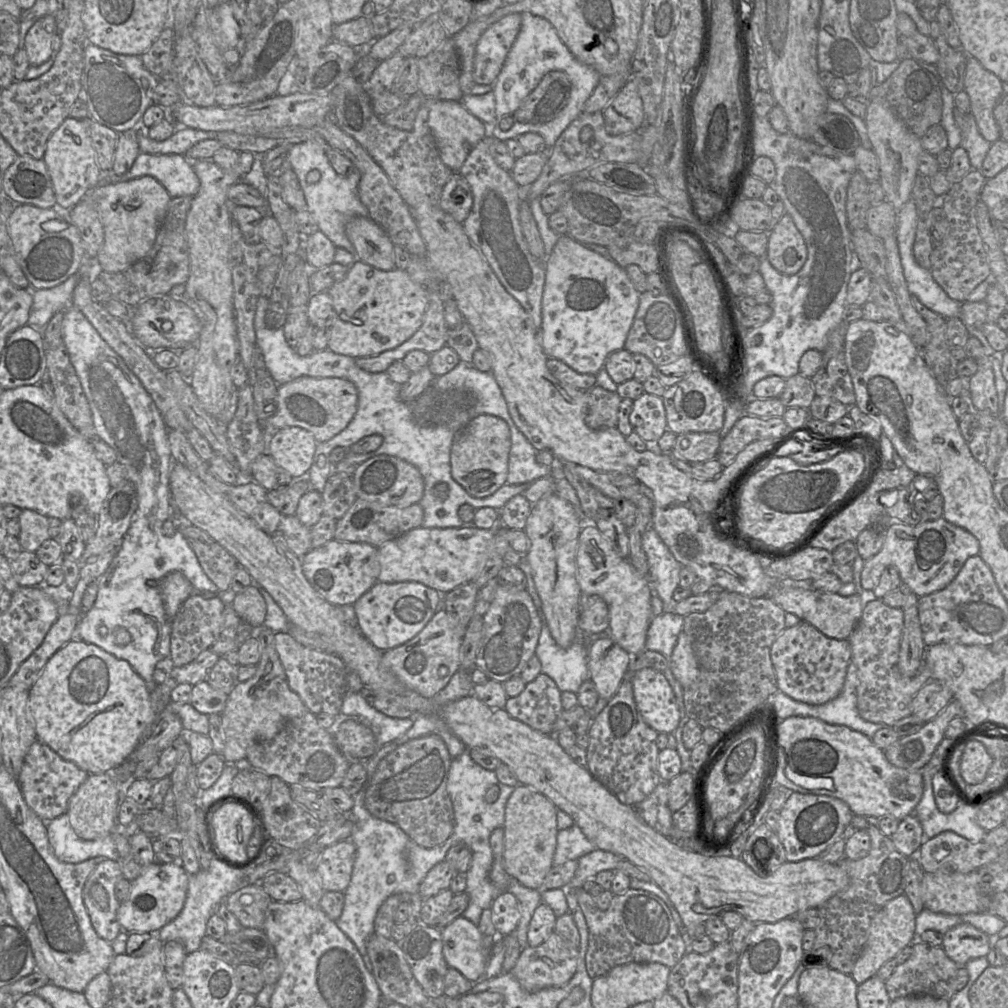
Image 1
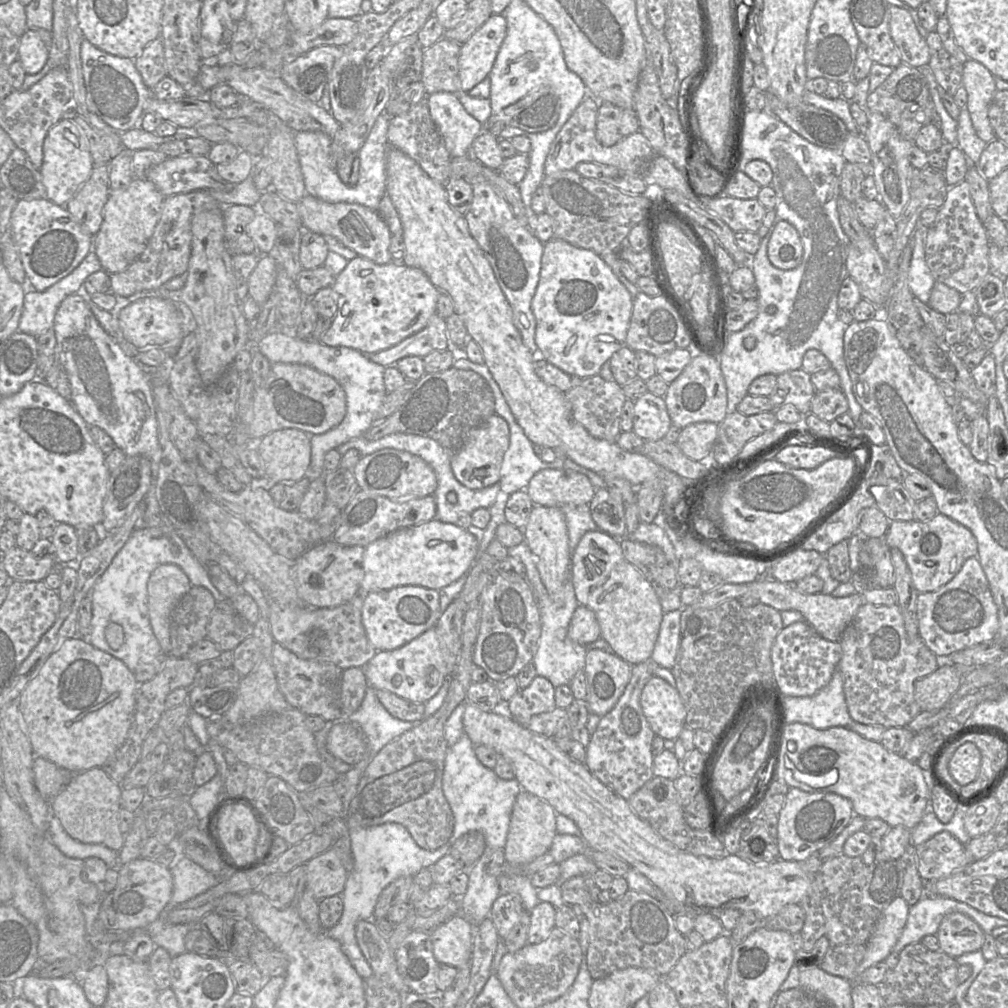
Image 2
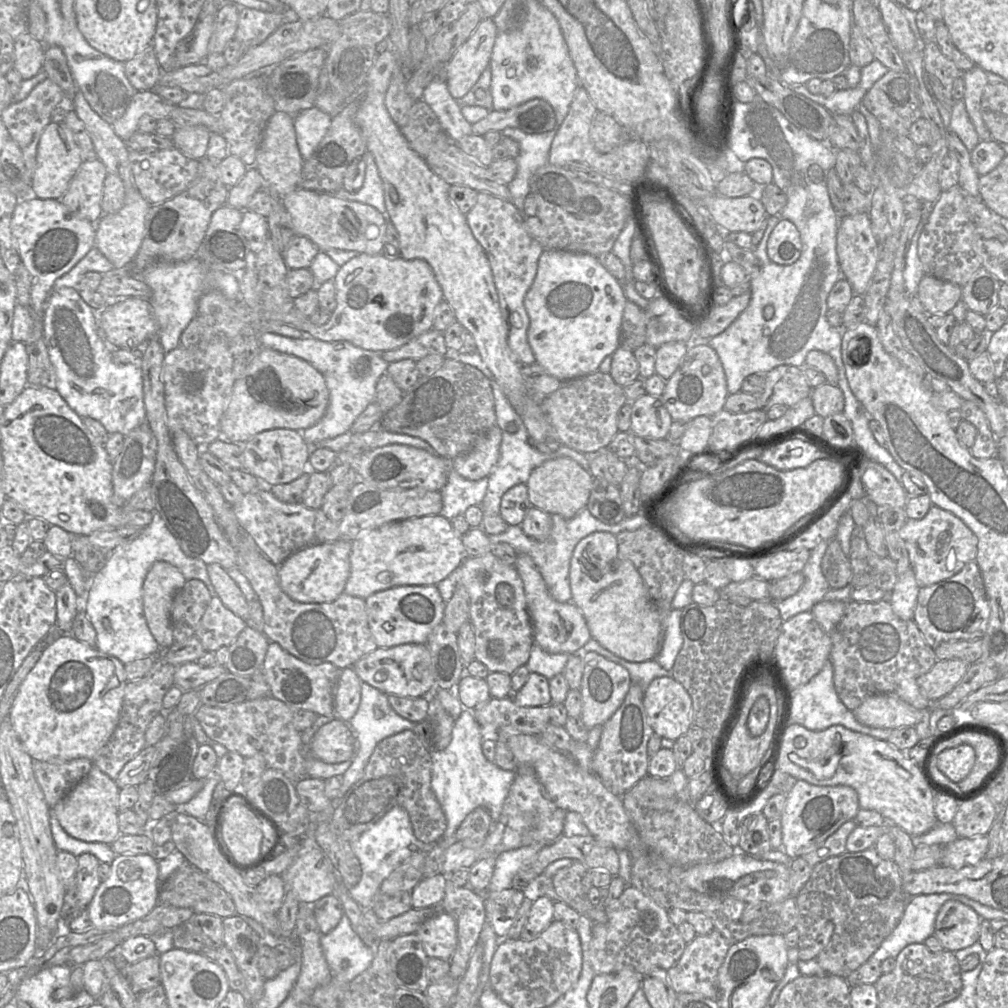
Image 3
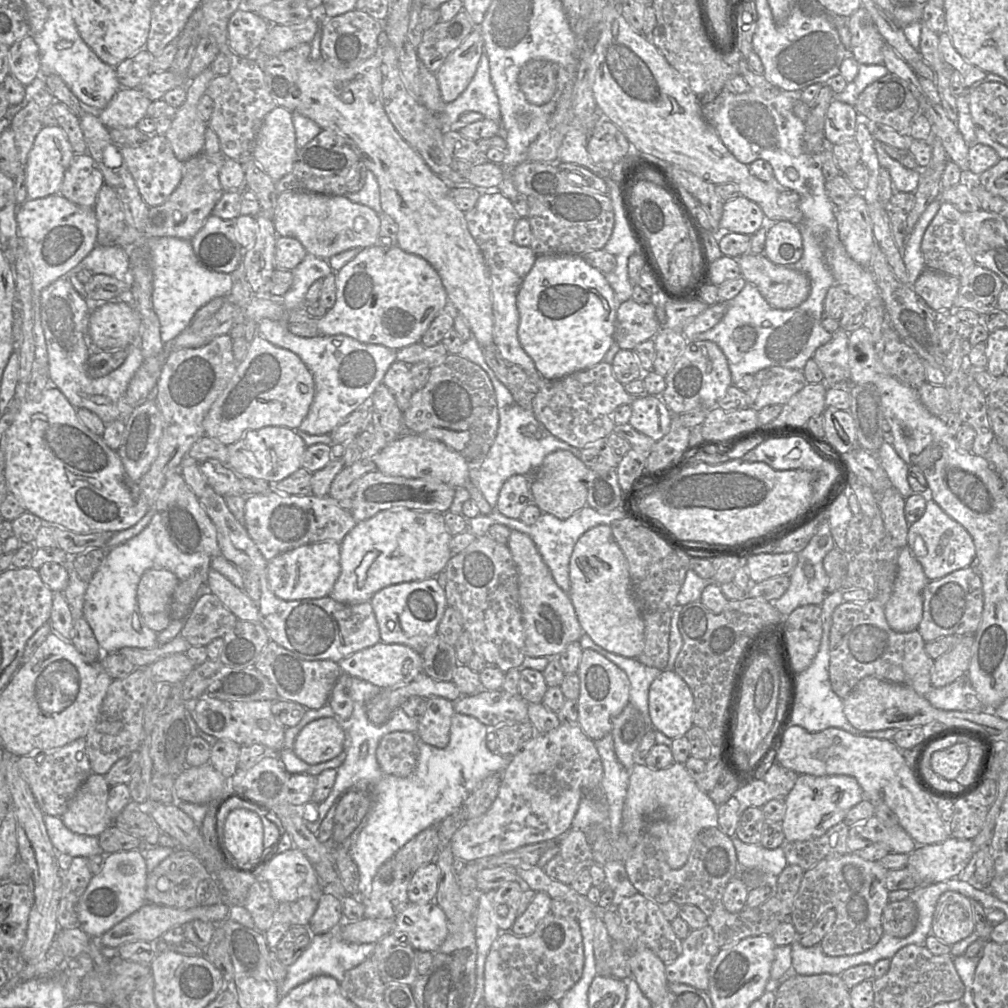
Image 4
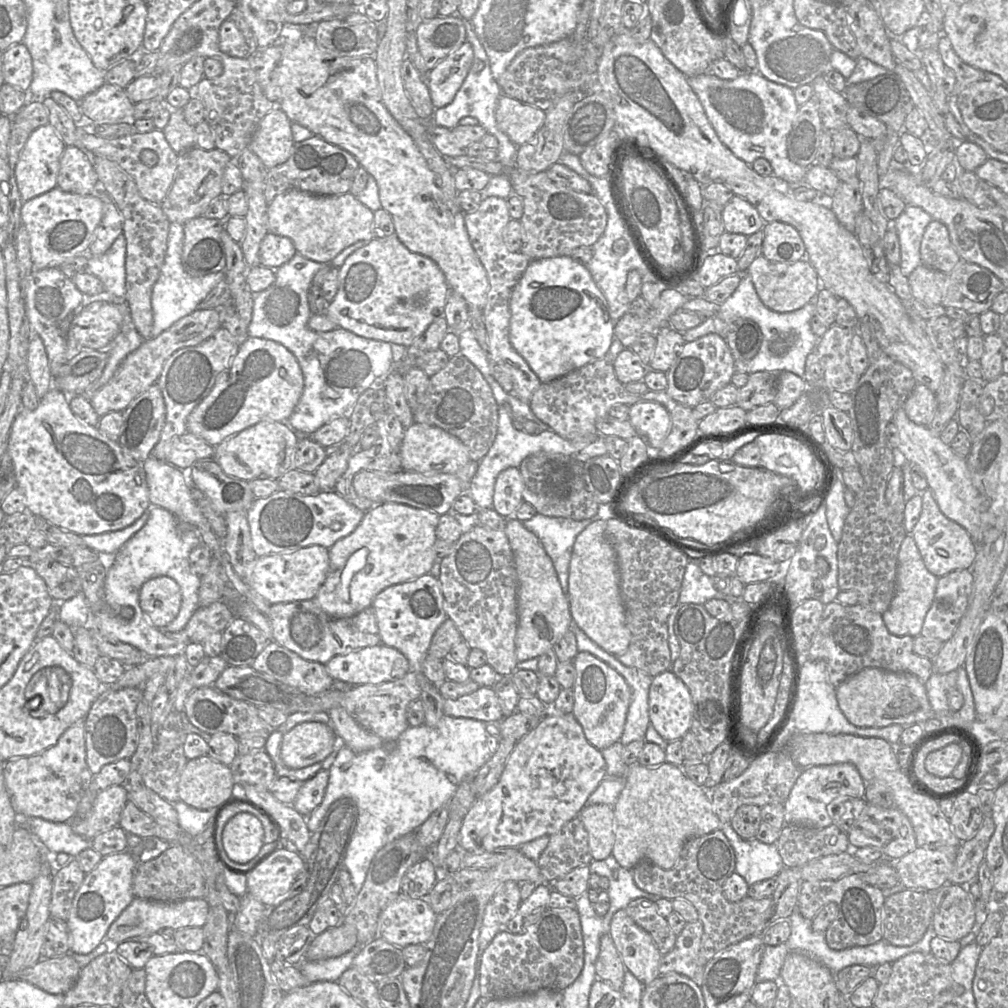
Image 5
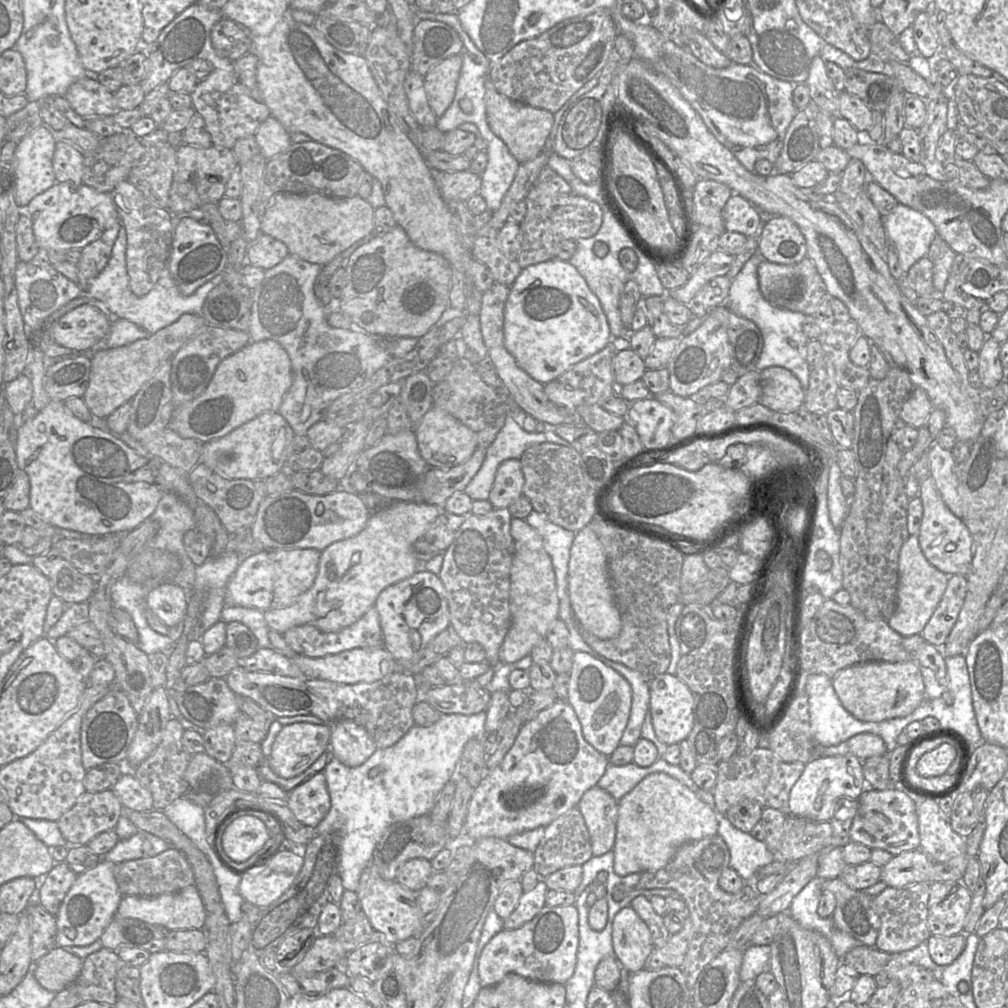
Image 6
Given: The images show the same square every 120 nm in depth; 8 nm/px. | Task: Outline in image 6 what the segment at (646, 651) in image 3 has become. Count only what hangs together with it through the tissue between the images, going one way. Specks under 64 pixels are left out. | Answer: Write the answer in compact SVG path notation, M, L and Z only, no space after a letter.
M586 525L576 533L570 550L568 593L577 623L602 640L614 639L622 624L608 572L604 547L595 532Z

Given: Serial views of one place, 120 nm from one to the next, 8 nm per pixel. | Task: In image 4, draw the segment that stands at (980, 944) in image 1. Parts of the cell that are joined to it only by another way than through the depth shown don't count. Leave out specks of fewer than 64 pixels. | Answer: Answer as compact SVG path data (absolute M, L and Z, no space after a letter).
M946 891L938 899L932 920L932 934L952 946L970 936L976 923L971 900L956 891Z

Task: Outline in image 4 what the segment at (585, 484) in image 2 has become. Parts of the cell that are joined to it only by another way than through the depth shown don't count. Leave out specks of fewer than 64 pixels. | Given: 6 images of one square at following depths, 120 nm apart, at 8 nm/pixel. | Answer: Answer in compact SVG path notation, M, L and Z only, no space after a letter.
M557 450L548 454L539 468L529 475L531 476L532 503L542 513L552 514L560 520L568 519L576 511L587 505L587 473L586 465L569 451Z

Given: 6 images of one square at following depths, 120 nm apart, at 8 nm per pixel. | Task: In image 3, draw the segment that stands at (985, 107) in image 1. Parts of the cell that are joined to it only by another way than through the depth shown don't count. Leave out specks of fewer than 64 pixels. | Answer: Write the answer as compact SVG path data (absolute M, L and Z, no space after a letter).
M976 65L963 73L963 79L965 83L964 103L969 118L981 141L993 140L980 111L982 93L985 86L989 83L987 72Z

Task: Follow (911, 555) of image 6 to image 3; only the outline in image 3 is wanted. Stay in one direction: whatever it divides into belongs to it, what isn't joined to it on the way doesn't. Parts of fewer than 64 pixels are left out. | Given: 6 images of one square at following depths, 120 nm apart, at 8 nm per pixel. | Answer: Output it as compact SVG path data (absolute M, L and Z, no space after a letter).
M911 568L898 575L894 588L887 598L900 619L913 620L919 589Z

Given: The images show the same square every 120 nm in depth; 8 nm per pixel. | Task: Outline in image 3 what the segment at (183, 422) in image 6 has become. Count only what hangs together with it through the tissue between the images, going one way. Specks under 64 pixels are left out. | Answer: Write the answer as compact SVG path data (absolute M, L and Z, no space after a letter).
M262 347L242 377L235 380L220 428L223 439L245 443L254 435L271 429L305 430L325 414L329 391L323 375L307 361Z

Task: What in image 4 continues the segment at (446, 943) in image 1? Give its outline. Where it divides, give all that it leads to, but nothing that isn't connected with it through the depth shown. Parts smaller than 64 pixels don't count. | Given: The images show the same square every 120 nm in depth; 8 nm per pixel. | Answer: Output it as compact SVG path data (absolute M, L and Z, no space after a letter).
M433 901L408 903L395 917L394 930L401 933L415 951L436 952L448 935L448 920Z

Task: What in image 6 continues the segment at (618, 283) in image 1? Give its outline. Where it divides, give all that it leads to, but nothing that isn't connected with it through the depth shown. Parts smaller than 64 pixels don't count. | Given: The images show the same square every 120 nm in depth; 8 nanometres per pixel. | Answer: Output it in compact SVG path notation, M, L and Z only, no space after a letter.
M553 258L522 269L504 311L504 344L518 366L545 385L612 341L599 299L568 261Z

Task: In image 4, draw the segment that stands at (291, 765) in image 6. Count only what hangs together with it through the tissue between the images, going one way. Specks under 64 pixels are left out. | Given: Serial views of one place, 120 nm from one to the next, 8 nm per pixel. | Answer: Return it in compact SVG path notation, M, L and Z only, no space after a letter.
M336 717L321 718L300 731L293 752L309 765L325 763L346 751L346 738L345 725Z

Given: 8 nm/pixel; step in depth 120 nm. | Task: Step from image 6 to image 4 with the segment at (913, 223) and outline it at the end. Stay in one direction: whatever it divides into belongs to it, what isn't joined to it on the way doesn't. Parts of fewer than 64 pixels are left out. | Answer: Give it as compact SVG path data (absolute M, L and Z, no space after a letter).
M932 201L918 219L912 232L908 235L902 250L902 259L908 275L908 284L911 287L925 269L924 259L921 252L921 242L925 230L939 210L942 201Z

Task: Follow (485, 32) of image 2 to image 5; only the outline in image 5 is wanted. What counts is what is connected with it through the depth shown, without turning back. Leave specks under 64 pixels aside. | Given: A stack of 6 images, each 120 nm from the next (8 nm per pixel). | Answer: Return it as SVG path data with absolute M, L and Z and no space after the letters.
M466 41L424 76L435 109L445 107L453 101L468 75L473 58L473 47Z

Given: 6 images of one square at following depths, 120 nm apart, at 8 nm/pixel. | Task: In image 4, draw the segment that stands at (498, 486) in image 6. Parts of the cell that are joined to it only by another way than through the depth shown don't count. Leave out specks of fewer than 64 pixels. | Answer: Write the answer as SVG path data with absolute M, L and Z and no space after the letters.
M513 475L502 485L496 509L502 515L519 519L524 509L532 502L530 492L531 476Z

